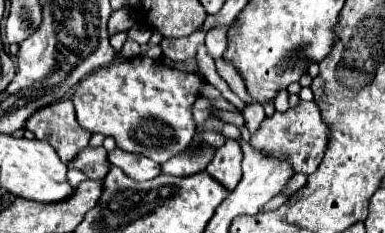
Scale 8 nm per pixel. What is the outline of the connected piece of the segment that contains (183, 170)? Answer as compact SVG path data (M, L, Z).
M195 133L191 147L187 147L187 151L181 151L179 155L175 155L175 159L169 159L167 163L163 163L161 173L189 177L189 175L195 175L199 171L205 171L207 163L213 159L215 151L217 151L215 147L203 143L199 133Z

